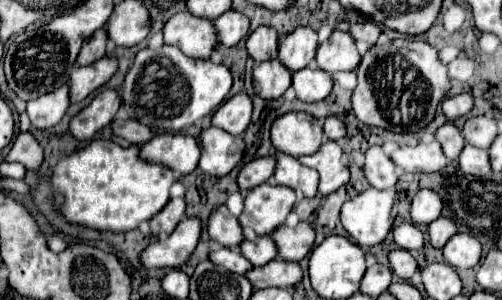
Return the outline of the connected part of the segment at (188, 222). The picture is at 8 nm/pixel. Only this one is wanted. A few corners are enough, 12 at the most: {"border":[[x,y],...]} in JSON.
{"border":[[182,218],[140,252],[148,270],[178,268],[194,252],[200,220]]}

